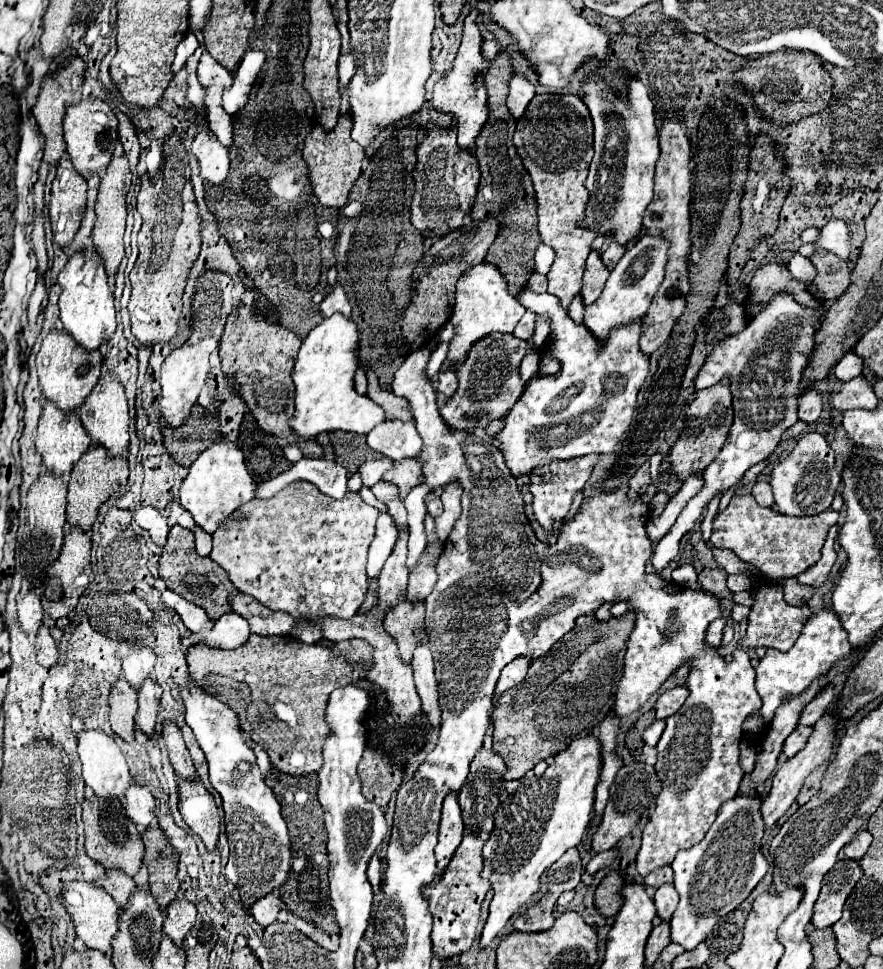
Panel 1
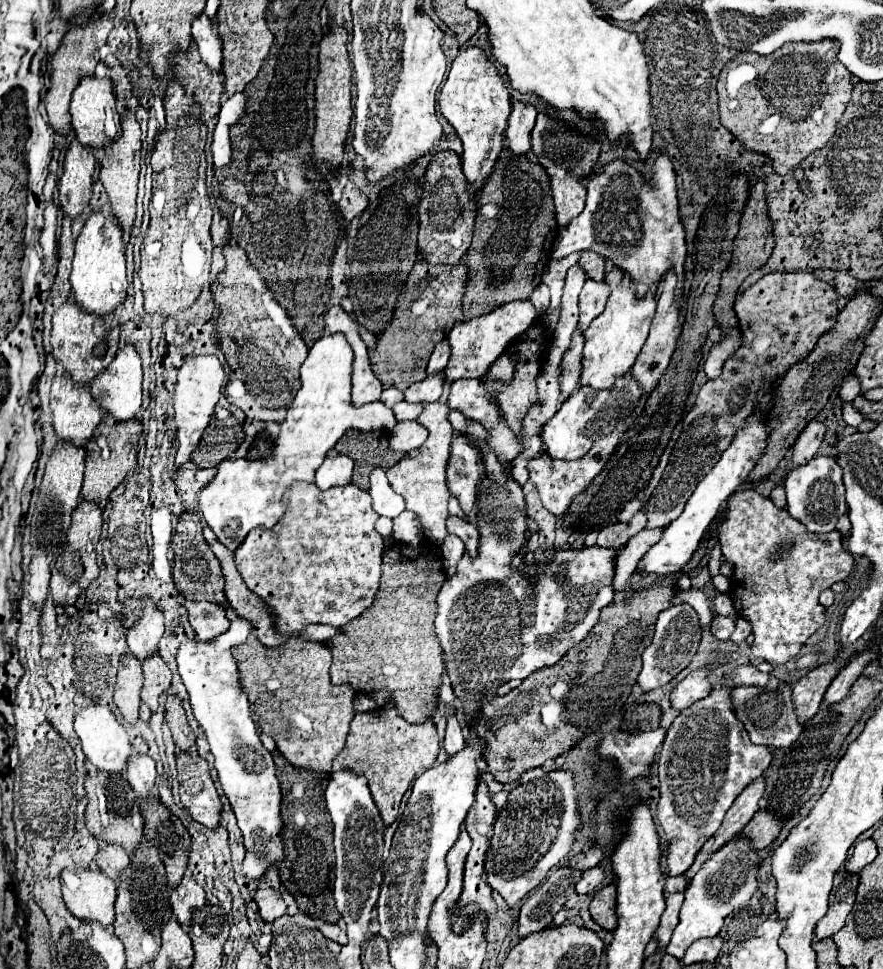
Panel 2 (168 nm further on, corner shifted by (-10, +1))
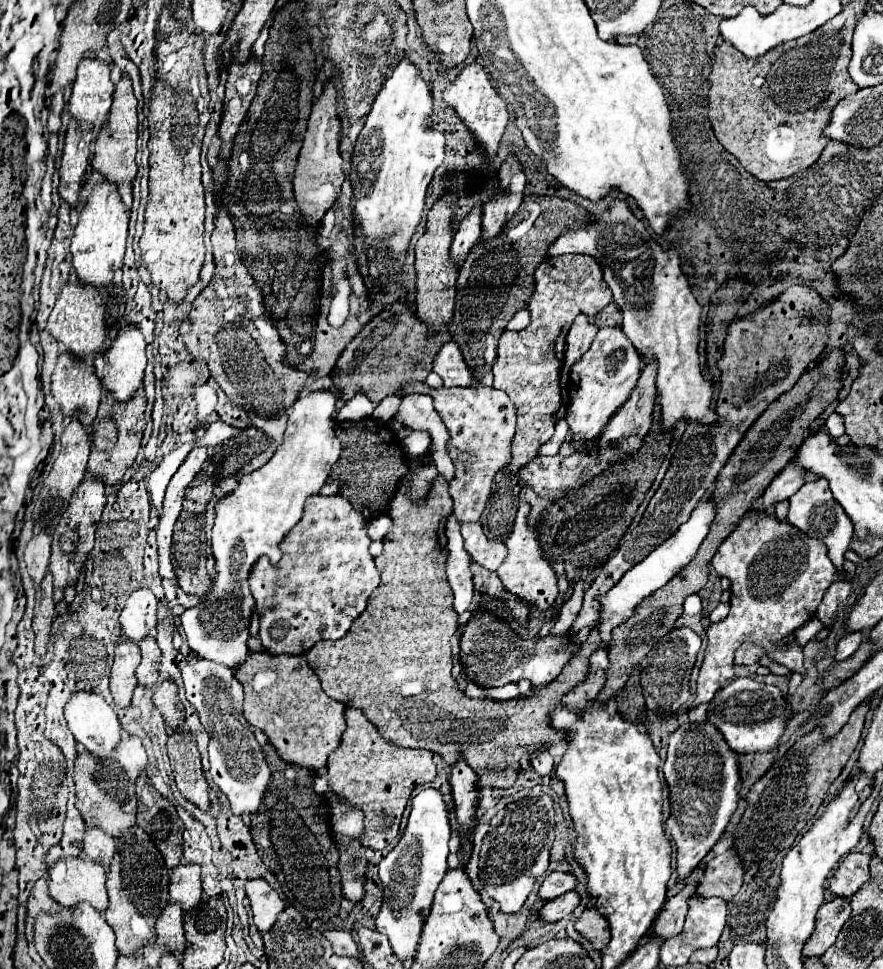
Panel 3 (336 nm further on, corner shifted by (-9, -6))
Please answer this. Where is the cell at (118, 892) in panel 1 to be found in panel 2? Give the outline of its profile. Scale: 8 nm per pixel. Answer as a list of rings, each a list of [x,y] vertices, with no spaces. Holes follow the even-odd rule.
[[[105,845],[105,847],[101,847],[95,863],[101,871],[105,871],[105,875],[109,875],[113,881],[119,883],[123,879],[125,869],[131,865],[131,859],[123,849],[119,849],[115,845]]]

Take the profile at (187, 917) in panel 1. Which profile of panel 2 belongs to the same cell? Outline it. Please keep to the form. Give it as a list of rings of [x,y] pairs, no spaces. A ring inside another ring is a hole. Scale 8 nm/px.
[[[185,873],[183,881],[179,883],[177,889],[171,893],[171,909],[177,915],[177,921],[181,927],[191,927],[193,913],[205,905],[205,891],[201,885],[195,883],[195,879]]]

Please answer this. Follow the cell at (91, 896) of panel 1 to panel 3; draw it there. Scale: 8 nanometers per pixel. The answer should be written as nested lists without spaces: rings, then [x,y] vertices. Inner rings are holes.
[[[66,856],[48,866],[50,896],[66,908],[76,906],[78,902],[90,902],[96,910],[104,912],[108,904],[104,884],[104,866],[88,856]]]

